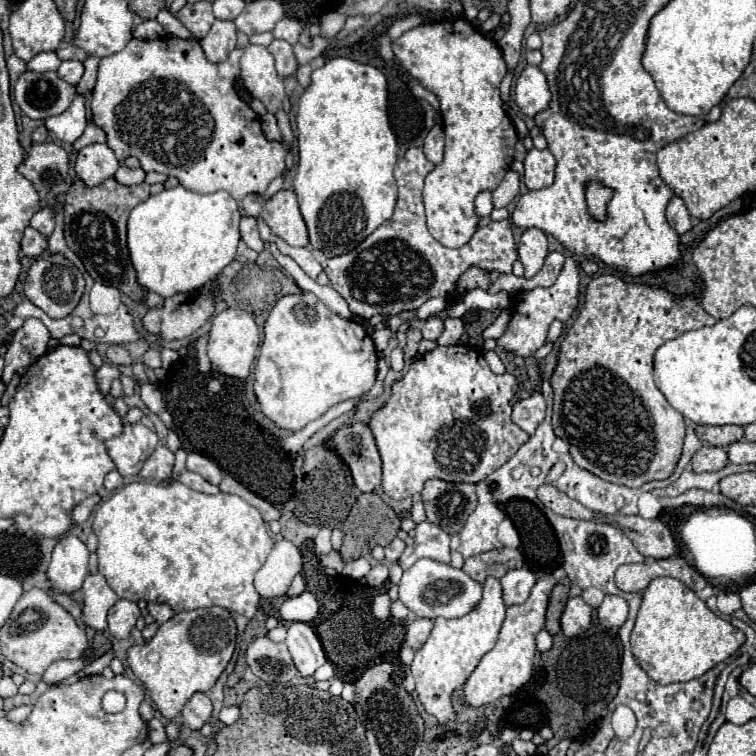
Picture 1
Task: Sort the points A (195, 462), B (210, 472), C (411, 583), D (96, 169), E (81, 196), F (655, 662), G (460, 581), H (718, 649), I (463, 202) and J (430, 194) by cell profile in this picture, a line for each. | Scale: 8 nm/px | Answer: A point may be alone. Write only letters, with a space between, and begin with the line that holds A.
A B
C G
D
E
F H
I J

